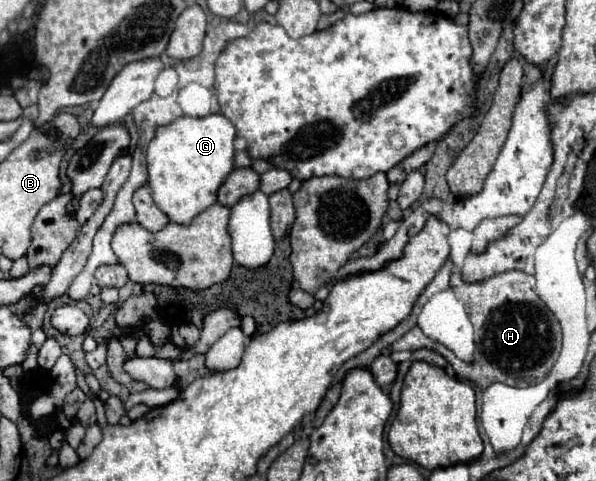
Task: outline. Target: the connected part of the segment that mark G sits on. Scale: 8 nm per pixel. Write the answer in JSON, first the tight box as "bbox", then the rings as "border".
{"bbox":[146,113,236,225],"border":[[[220,113],[200,119],[178,117],[174,123],[166,127],[158,127],[156,137],[150,141],[146,149],[148,183],[154,203],[168,215],[172,223],[190,225],[198,213],[202,213],[204,209],[212,207],[218,201],[218,189],[234,169],[234,137],[236,137],[234,125]]]}

